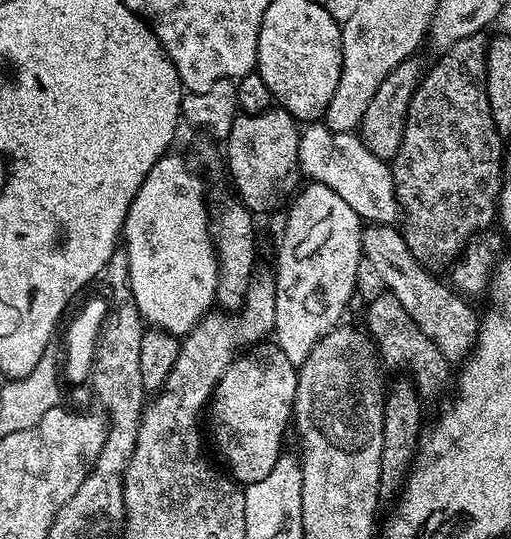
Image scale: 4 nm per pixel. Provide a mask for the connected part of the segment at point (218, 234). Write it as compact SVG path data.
M211 188L208 193L210 238L214 241L214 254L218 260L218 296L216 301L223 310L238 311L245 306L246 292L252 284L250 275L254 271L254 256L258 253L257 247L254 246L256 217L229 188L226 189Z

